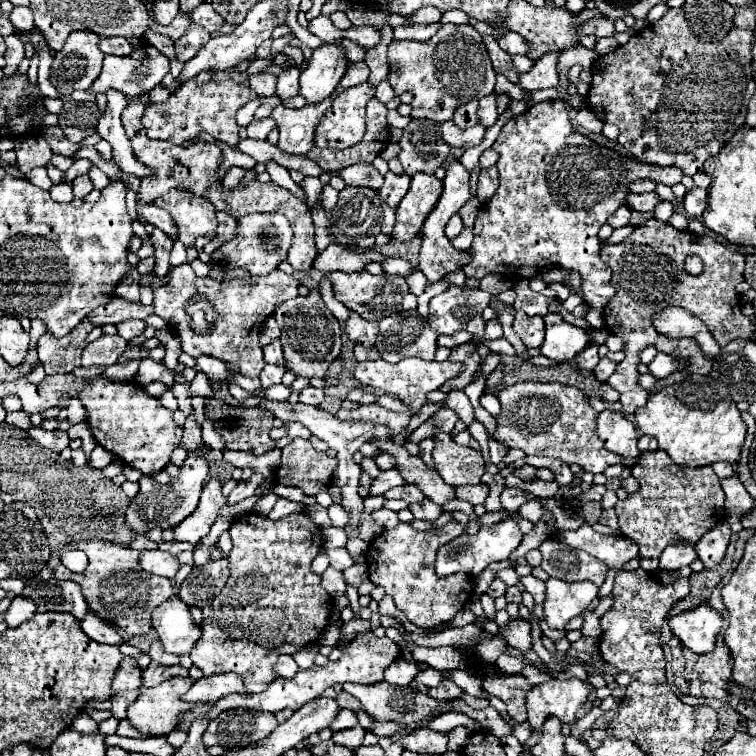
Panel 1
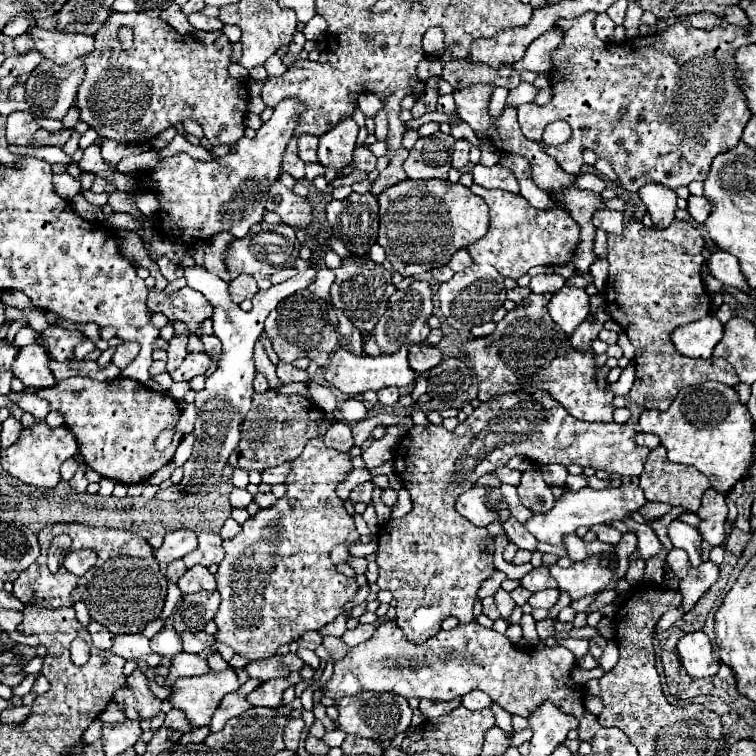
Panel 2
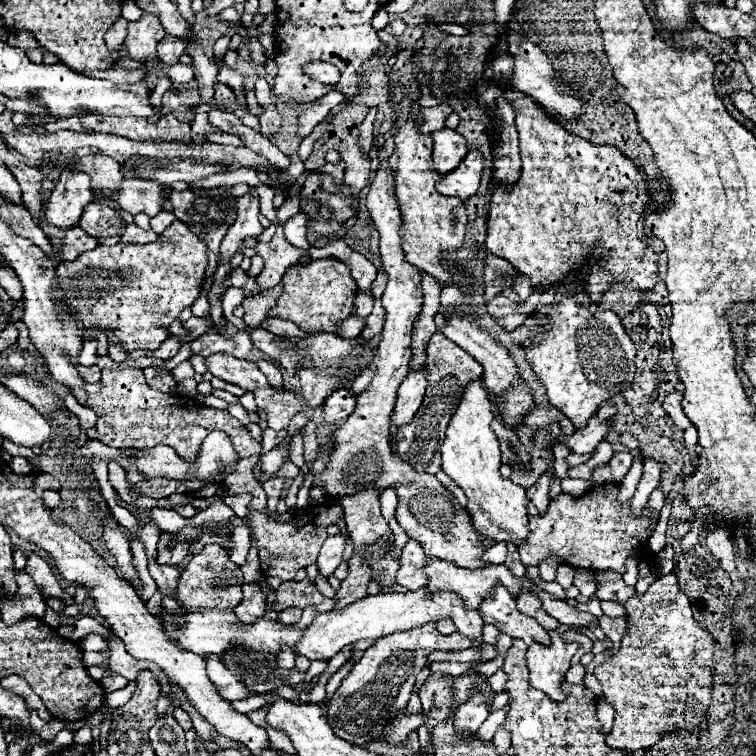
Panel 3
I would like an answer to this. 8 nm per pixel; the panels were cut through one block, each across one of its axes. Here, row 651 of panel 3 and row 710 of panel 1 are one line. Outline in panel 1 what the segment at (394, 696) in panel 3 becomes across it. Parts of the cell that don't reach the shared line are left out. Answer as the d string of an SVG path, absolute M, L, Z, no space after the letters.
M378 682L378 684L370 684L370 686L362 686L362 684L352 684L352 686L344 686L346 692L350 692L352 696L356 696L362 702L362 708L378 722L386 722L386 720L394 720L396 724L410 724L410 722L418 722L424 718L430 718L434 714L434 710L442 708L442 710L452 710L452 702L446 700L434 700L418 690L410 690L410 688L396 688L392 684L386 682Z

